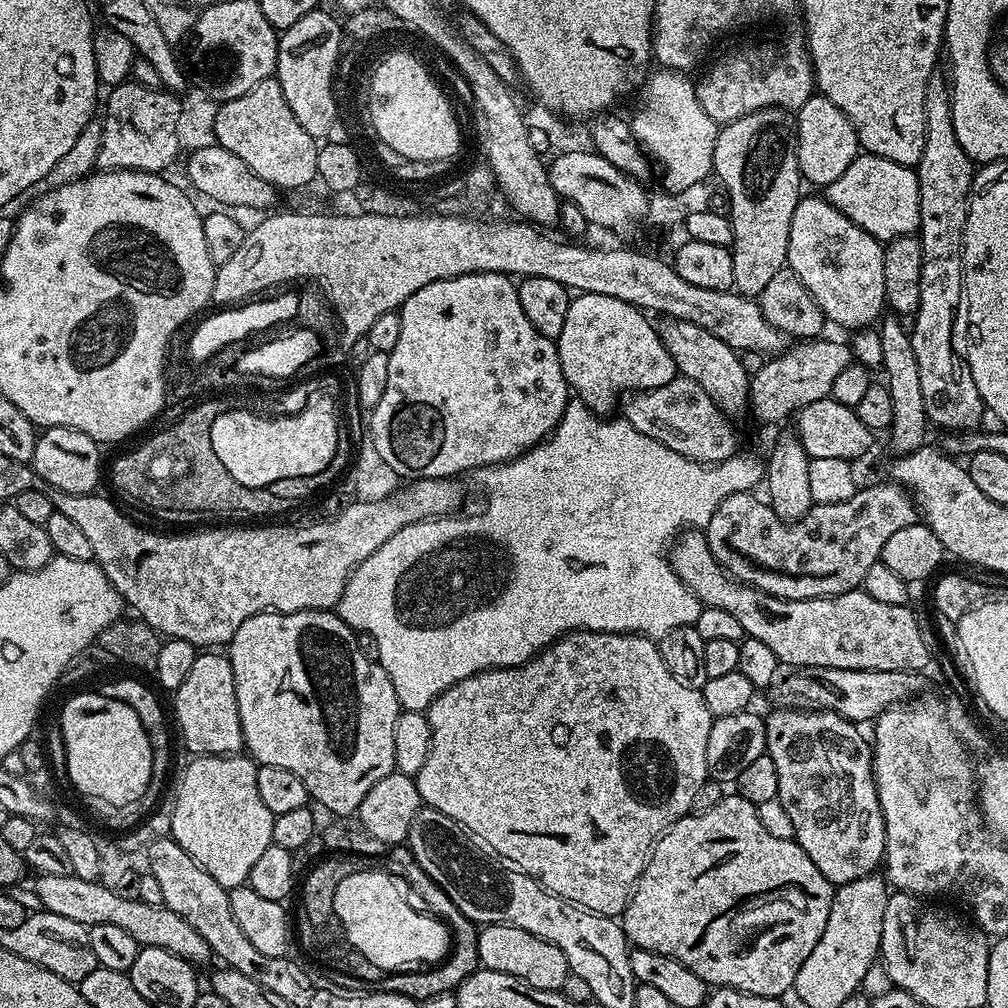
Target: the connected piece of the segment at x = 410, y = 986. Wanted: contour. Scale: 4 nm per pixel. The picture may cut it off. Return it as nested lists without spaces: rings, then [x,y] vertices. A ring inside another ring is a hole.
[[[407,843],[391,845],[385,851],[382,861],[388,875],[399,881],[431,915],[438,920],[451,922],[451,948],[450,954],[445,956],[439,964],[415,972],[396,972],[385,975],[379,981],[378,987],[394,994],[406,994],[406,998],[414,998],[421,1002],[426,998],[434,998],[434,994],[456,992],[463,980],[481,967],[480,955],[478,954],[478,938],[480,937],[478,926],[473,920],[466,918],[462,914],[462,910],[458,910],[458,906],[454,906],[454,902],[450,902],[450,894],[446,894],[446,890],[442,890],[442,886],[438,886],[438,882],[434,882],[434,878],[430,878],[430,874],[426,874],[426,870],[422,870],[422,866],[418,866],[418,862],[408,849]]]

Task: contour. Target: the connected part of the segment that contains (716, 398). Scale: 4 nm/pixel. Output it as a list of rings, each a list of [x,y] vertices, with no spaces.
[[[661,319],[658,324],[660,341],[666,346],[670,358],[674,358],[679,375],[693,379],[706,390],[706,394],[729,418],[736,418],[749,411],[749,369],[744,369],[741,353],[735,348],[726,346],[722,338],[714,338],[710,330],[702,330],[702,326],[694,326],[694,322]]]

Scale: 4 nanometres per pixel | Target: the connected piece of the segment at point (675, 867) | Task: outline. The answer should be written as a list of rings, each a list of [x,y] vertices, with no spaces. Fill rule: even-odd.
[[[725,794],[716,806],[710,807],[705,812],[693,811],[673,822],[668,827],[668,831],[656,841],[648,857],[644,873],[640,875],[636,889],[632,891],[632,897],[624,907],[622,927],[628,936],[629,945],[642,950],[654,950],[658,954],[666,954],[682,962],[682,966],[694,970],[694,974],[701,976],[704,983],[709,986],[733,988],[755,996],[780,998],[785,995],[783,992],[793,991],[798,970],[802,970],[802,962],[810,958],[810,950],[818,946],[818,938],[822,938],[822,930],[826,930],[826,918],[830,918],[834,885],[825,878],[822,870],[818,870],[818,866],[814,866],[814,862],[810,862],[810,854],[806,854],[806,850],[802,850],[802,846],[797,844],[795,839],[787,835],[775,836],[756,812],[759,812],[757,805],[746,802],[746,798],[742,798],[739,794]]]

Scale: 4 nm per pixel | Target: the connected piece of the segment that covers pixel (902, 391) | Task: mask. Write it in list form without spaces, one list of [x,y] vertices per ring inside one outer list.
[[[888,314],[879,321],[878,333],[882,344],[882,380],[890,394],[890,402],[894,402],[894,418],[890,435],[892,435],[893,453],[912,452],[925,443],[924,427],[930,421],[926,414],[926,406],[922,402],[922,382],[918,378],[918,357],[914,354],[914,346],[909,329],[903,319]]]

